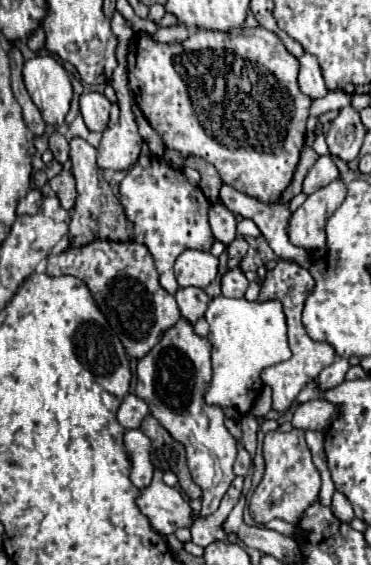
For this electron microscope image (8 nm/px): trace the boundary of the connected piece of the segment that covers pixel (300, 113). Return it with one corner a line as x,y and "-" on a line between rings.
262,26
240,28
238,32
200,32
200,38
188,38
186,46
162,44
162,42
156,42
150,34
138,32
130,40
126,62
128,62
128,84
136,96
136,104
142,110
142,114
146,116
146,120
150,122
150,126
162,136
166,148
174,148
174,150
182,152
182,156
200,156
200,158
208,160
210,164
216,166
224,184
230,184
230,186
238,188
240,192
246,192
248,196
258,196
258,200
274,200
274,196
278,196
278,192
282,192
282,188
286,188
286,184
290,184
290,176
294,174
294,168
300,158
300,150
304,146
304,130
306,130
310,100
306,100
306,96
302,96
302,92
298,88
298,80
296,80
298,60
284,48
282,40
274,32
270,32

